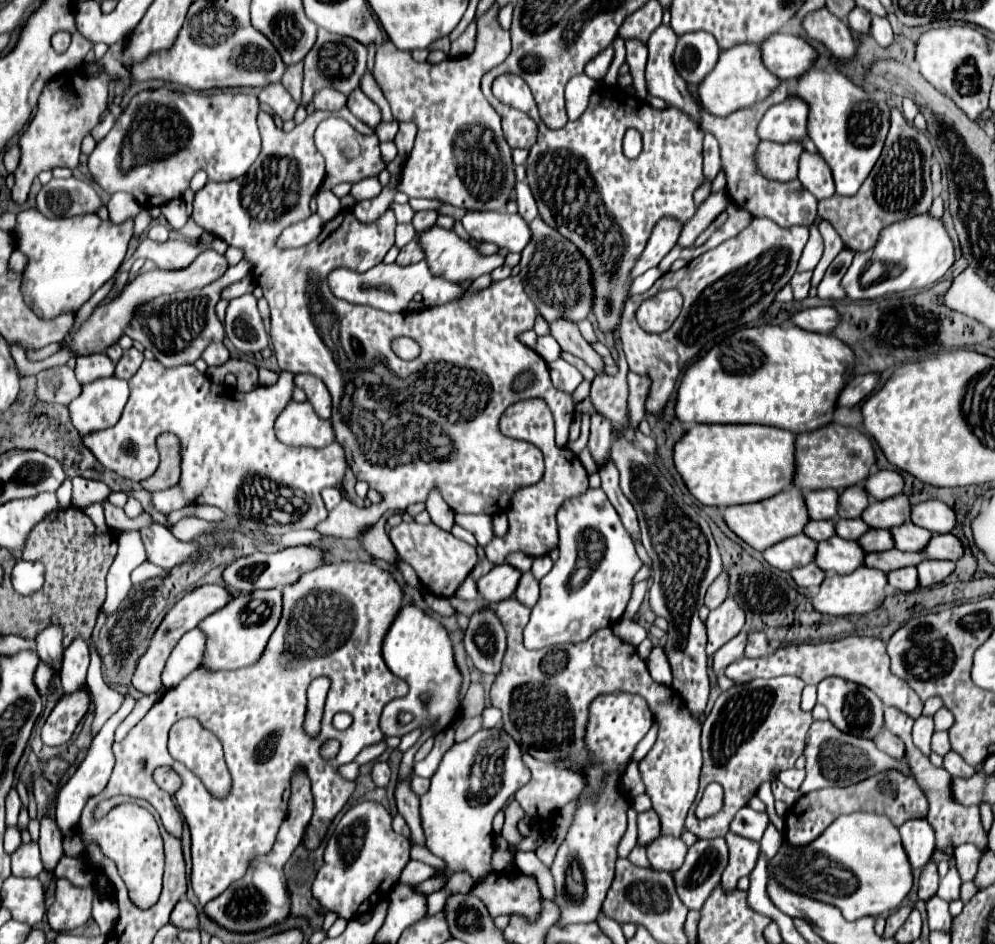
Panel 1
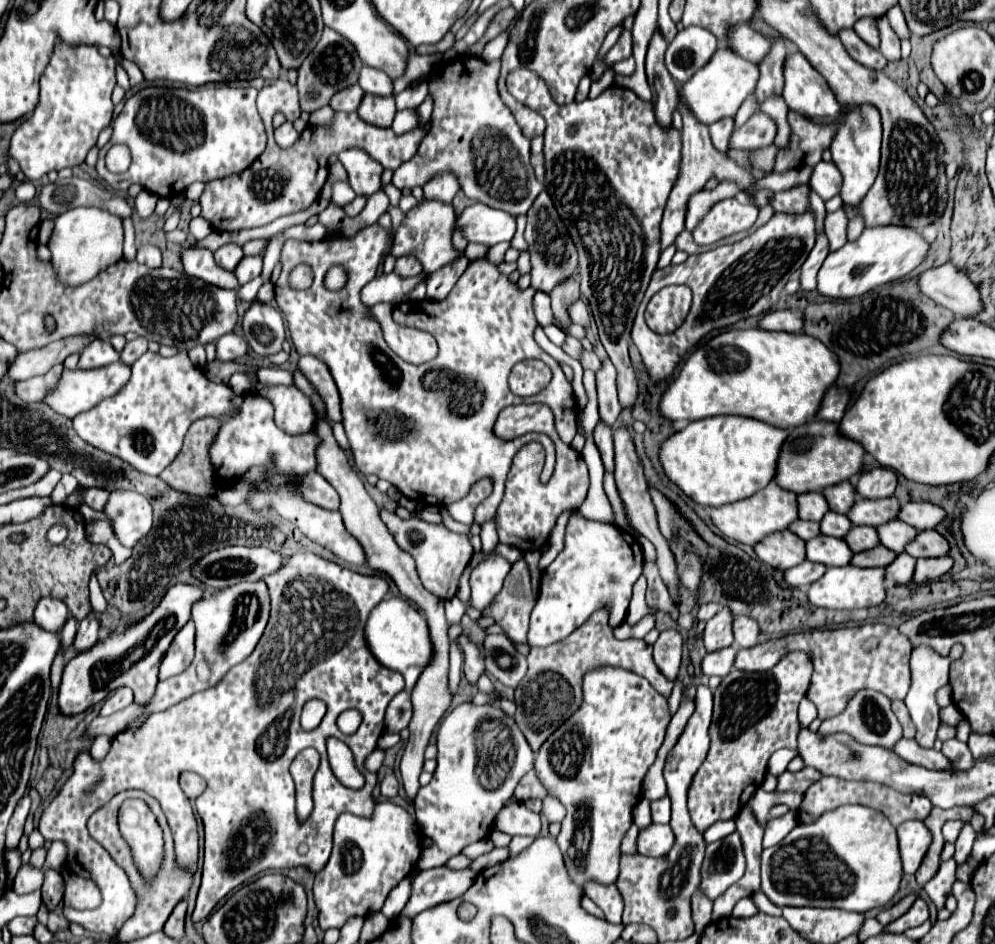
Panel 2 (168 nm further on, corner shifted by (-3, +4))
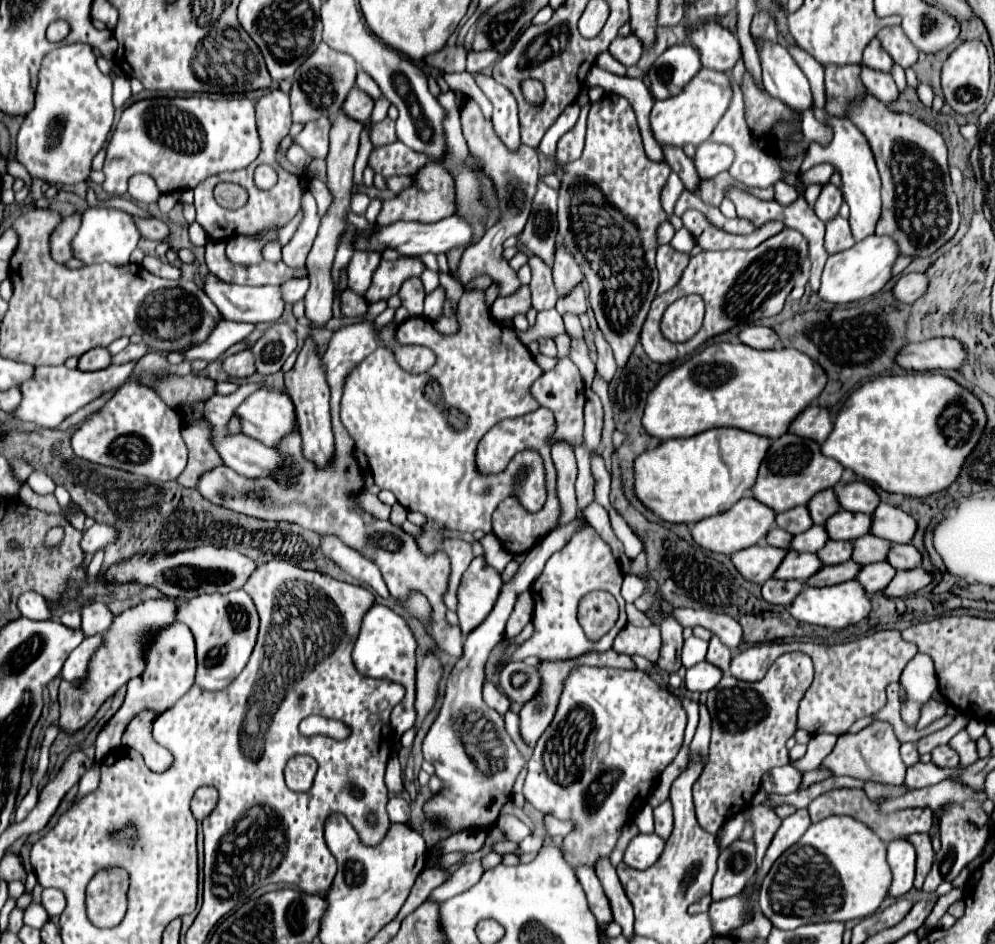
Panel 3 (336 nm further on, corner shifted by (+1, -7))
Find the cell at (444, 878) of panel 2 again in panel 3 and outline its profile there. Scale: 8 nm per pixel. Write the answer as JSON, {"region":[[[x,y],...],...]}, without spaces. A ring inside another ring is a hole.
{"region":[[[472,860],[472,862],[462,864],[442,886],[438,886],[438,888],[430,894],[430,900],[446,902],[448,898],[462,894],[464,890],[472,888],[472,886],[482,878],[482,872],[484,872],[482,860]]]}

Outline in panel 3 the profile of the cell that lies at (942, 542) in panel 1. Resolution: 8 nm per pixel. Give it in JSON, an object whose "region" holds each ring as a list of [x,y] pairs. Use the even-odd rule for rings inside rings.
{"region":[[[892,544],[886,560],[896,570],[910,570],[910,568],[920,566],[922,556],[912,544]]]}

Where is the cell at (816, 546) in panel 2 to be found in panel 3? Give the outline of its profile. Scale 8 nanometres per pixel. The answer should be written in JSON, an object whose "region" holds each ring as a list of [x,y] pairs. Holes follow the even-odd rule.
{"region":[[[788,552],[784,556],[784,562],[780,562],[780,568],[776,570],[776,580],[806,580],[812,574],[816,574],[822,568],[822,562],[816,554],[800,554],[800,552]]]}

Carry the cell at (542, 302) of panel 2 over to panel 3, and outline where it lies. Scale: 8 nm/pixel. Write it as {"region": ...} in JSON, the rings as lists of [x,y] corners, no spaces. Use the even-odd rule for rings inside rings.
{"region":[[[530,256],[530,266],[532,266],[532,282],[530,282],[530,290],[532,290],[532,304],[534,308],[540,310],[550,310],[554,308],[556,300],[558,300],[558,292],[552,280],[552,268],[548,264],[544,264],[544,260]]]}

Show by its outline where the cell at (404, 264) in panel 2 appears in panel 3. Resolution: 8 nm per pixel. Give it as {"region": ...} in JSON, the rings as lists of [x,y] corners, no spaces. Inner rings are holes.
{"region":[[[420,278],[406,280],[404,286],[400,288],[400,298],[402,298],[402,306],[410,312],[410,316],[422,316],[426,290]]]}

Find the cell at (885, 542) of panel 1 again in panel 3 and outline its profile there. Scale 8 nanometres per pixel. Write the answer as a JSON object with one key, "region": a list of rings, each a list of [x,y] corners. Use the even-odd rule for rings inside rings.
{"region":[[[828,540],[828,544],[826,544],[824,548],[820,548],[820,550],[816,552],[816,556],[820,558],[820,562],[822,562],[824,566],[846,562],[846,560],[850,560],[850,556],[852,556],[852,542]]]}

